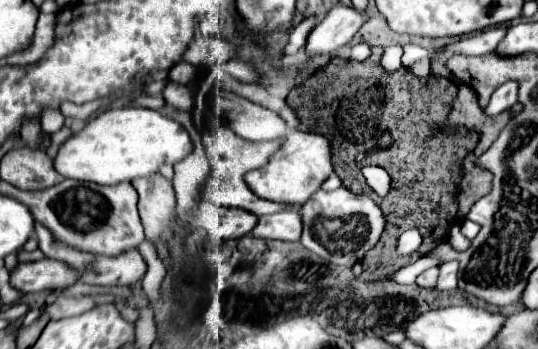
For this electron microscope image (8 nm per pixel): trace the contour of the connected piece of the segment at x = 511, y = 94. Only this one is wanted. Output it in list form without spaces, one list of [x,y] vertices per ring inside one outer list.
[[[506,83],[506,85],[500,85],[492,97],[498,97],[498,107],[512,107],[516,103],[516,83]]]

